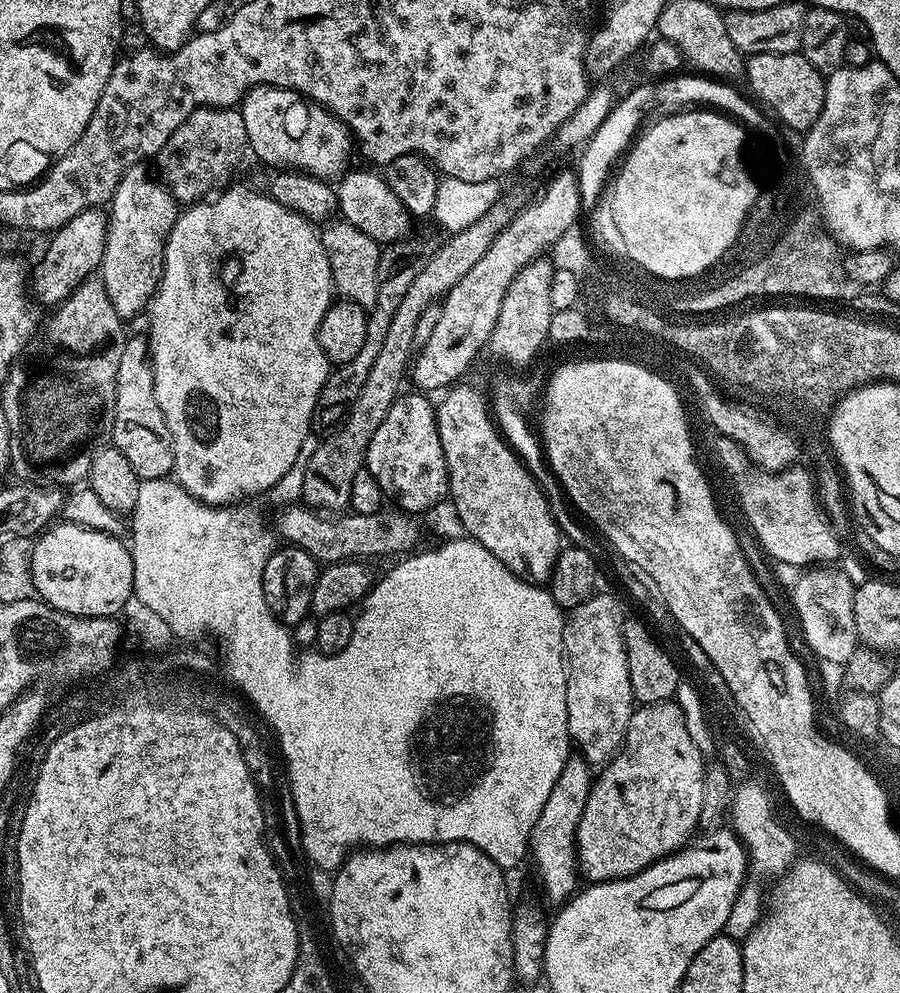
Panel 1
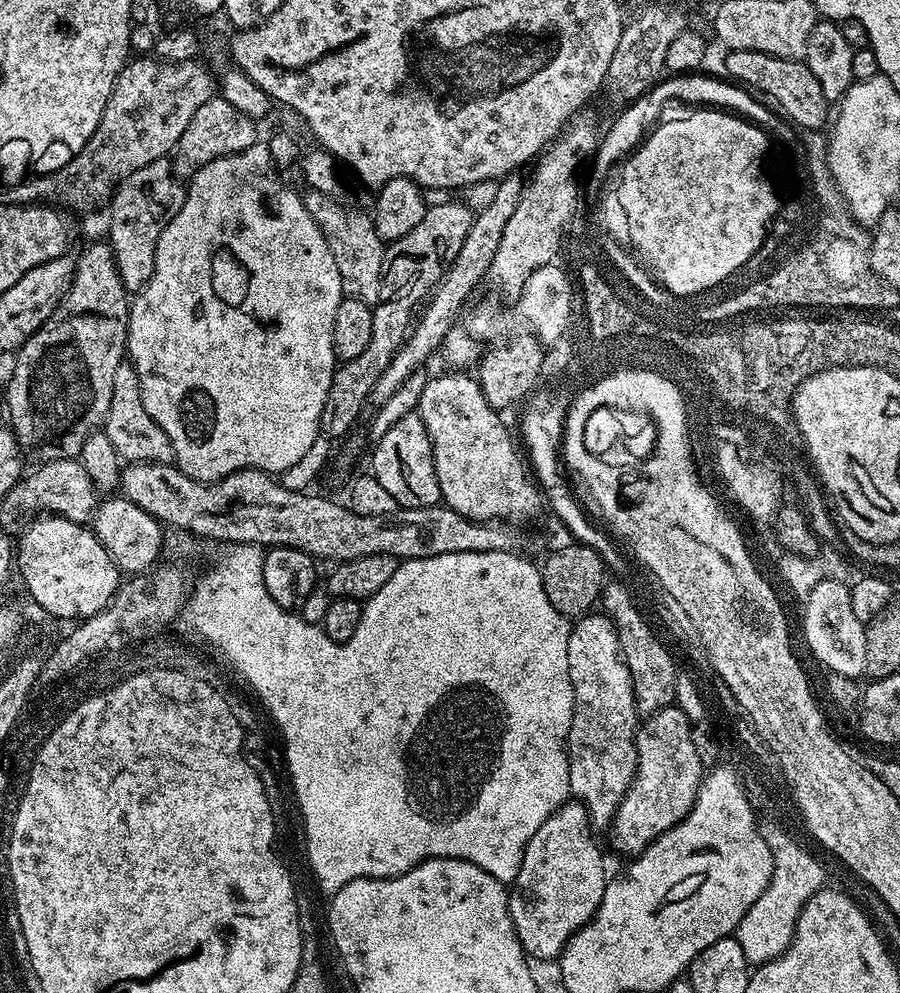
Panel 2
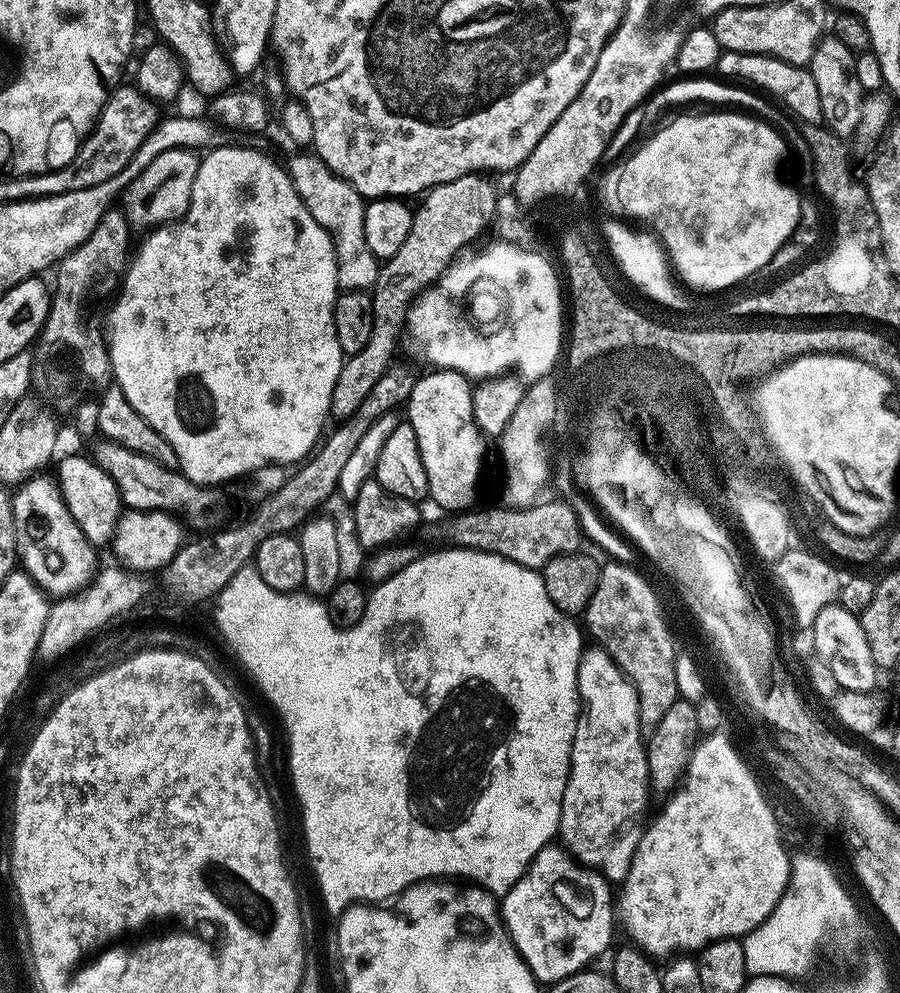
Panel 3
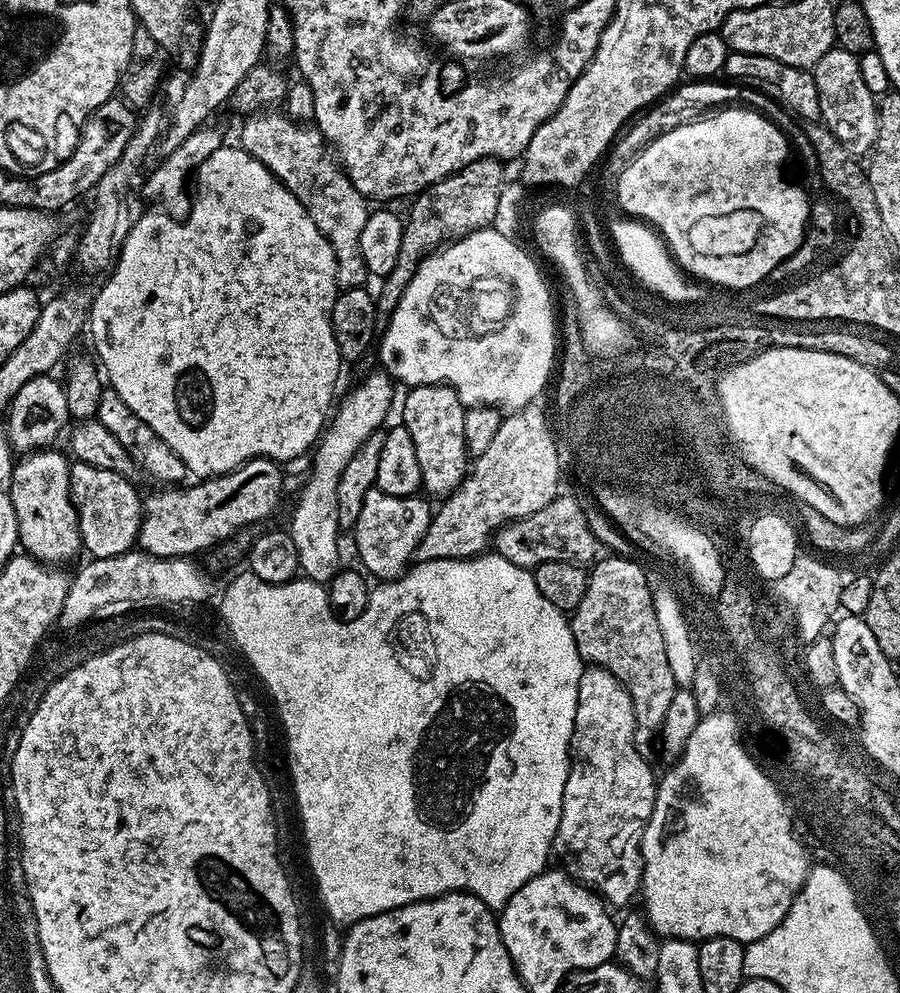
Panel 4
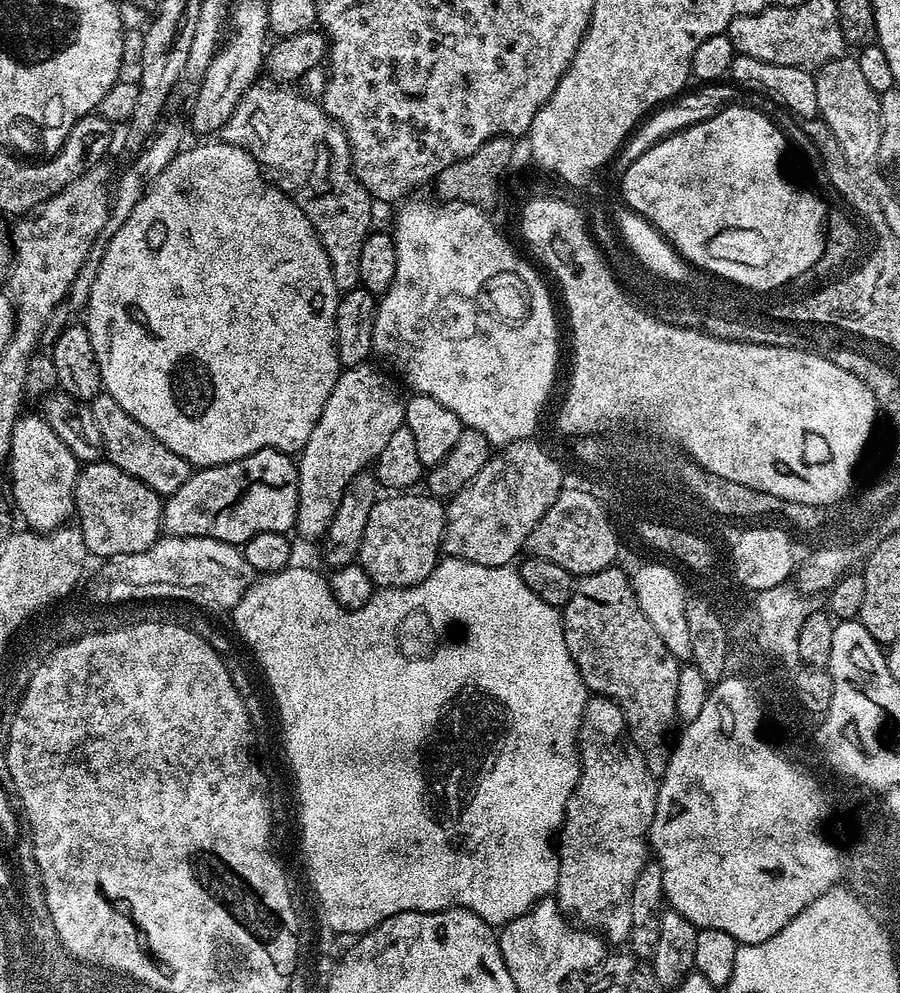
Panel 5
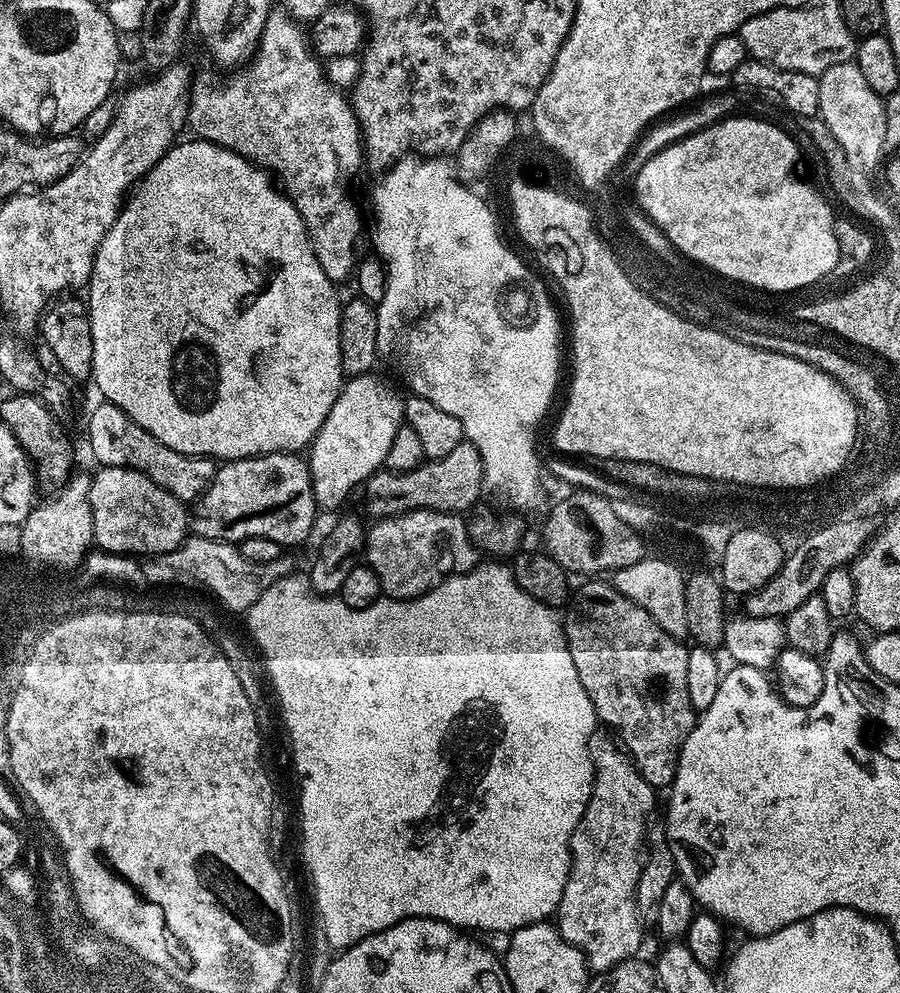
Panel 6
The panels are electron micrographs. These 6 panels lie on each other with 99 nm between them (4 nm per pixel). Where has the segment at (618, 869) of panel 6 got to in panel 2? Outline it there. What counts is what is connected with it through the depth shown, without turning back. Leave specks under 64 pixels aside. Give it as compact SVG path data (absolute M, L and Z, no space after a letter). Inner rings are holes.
M589 614L579 617L571 625L568 634L568 657L570 658L570 682L574 690L576 710L568 735L568 769L570 770L569 793L584 805L588 819L593 825L611 825L616 817L622 798L628 793L632 779L636 777L636 729L638 713L632 689L630 670L620 654L616 628L606 614Z

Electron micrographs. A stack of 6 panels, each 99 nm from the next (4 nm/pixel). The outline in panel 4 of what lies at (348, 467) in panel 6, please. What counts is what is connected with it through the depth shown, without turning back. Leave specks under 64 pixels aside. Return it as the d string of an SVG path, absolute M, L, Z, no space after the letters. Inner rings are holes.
M375 371L343 398L321 433L312 452L311 474L300 492L288 525L294 546L297 547L300 572L305 579L316 583L327 584L342 566L338 536L342 532L338 522L338 482L342 472L350 458L361 448L362 442L384 426L382 424L392 408L394 381L386 372Z

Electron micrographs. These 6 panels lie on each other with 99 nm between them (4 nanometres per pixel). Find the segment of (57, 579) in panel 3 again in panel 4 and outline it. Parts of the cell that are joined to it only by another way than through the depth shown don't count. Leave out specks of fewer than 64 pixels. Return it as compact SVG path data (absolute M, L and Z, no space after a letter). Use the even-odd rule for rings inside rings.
M49 446L27 453L15 461L10 498L14 502L14 514L18 518L19 547L42 564L64 566L67 565L67 560L81 555L82 545L80 516L72 505L70 460L63 451L60 453L55 452L56 450Z

